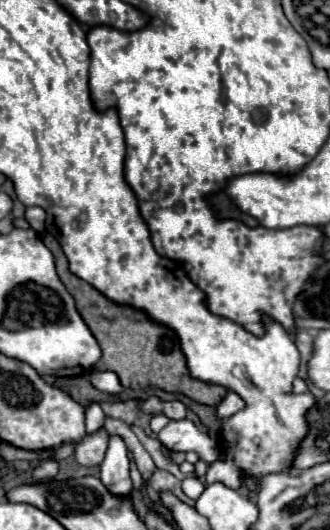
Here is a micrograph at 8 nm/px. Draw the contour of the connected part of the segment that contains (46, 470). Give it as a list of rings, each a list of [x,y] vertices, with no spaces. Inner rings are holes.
[[[44,461],[40,467],[34,469],[34,479],[36,479],[36,481],[52,479],[56,473],[58,473],[58,463],[56,463],[56,461]]]

